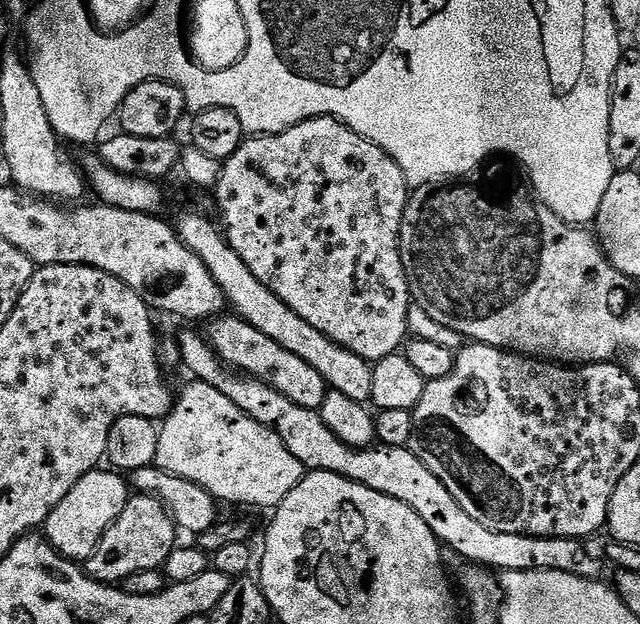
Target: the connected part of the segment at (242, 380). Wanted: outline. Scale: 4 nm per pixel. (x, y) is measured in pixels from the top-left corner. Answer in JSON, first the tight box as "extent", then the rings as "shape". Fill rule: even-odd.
{"extent":[177,331,603,580],"shape":[[[194,331],[177,332],[178,348],[182,358],[181,366],[187,367],[193,378],[212,385],[212,389],[220,389],[236,409],[240,409],[252,421],[272,429],[288,445],[292,457],[300,461],[307,472],[327,471],[336,473],[345,479],[356,481],[368,489],[376,489],[376,493],[384,493],[388,497],[396,497],[396,501],[404,501],[432,529],[439,543],[450,547],[466,561],[493,569],[498,573],[507,571],[563,571],[576,577],[601,580],[603,560],[586,552],[587,544],[580,539],[564,537],[536,537],[535,535],[517,535],[516,533],[496,533],[496,529],[488,529],[488,525],[480,525],[480,521],[464,513],[460,509],[460,501],[444,489],[440,477],[411,453],[409,446],[383,447],[350,447],[328,425],[324,425],[321,414],[312,409],[304,409],[304,405],[296,405],[296,401],[288,401],[276,389],[259,379],[251,379],[241,373],[235,373],[227,367],[215,351],[212,350],[205,334],[197,335]]]}

